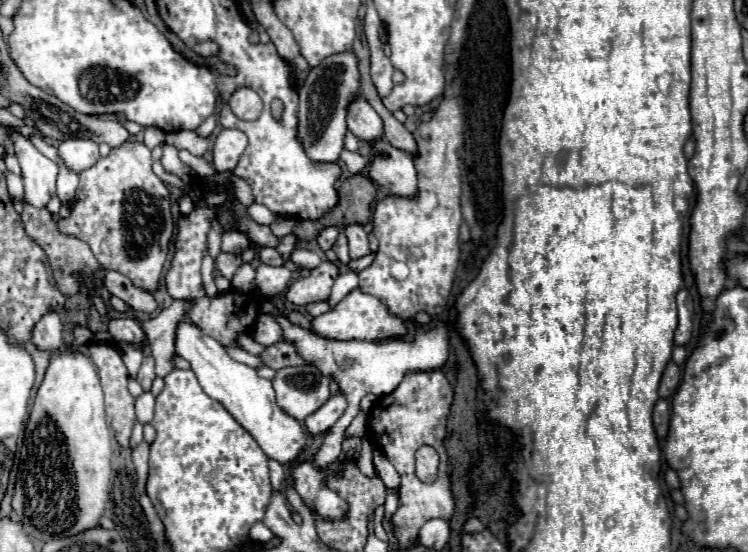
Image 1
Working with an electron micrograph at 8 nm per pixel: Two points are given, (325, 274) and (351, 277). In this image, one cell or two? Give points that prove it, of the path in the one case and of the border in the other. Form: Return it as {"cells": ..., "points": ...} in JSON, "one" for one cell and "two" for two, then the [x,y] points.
{"cells":"two","points":[[328,302],[334,283],[336,282],[336,279],[341,275],[341,272],[343,270]]}

